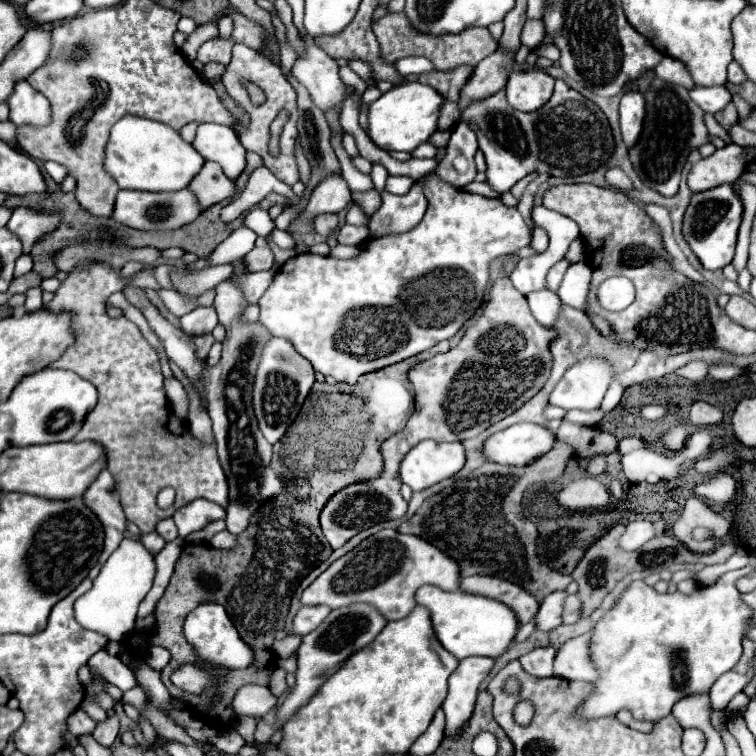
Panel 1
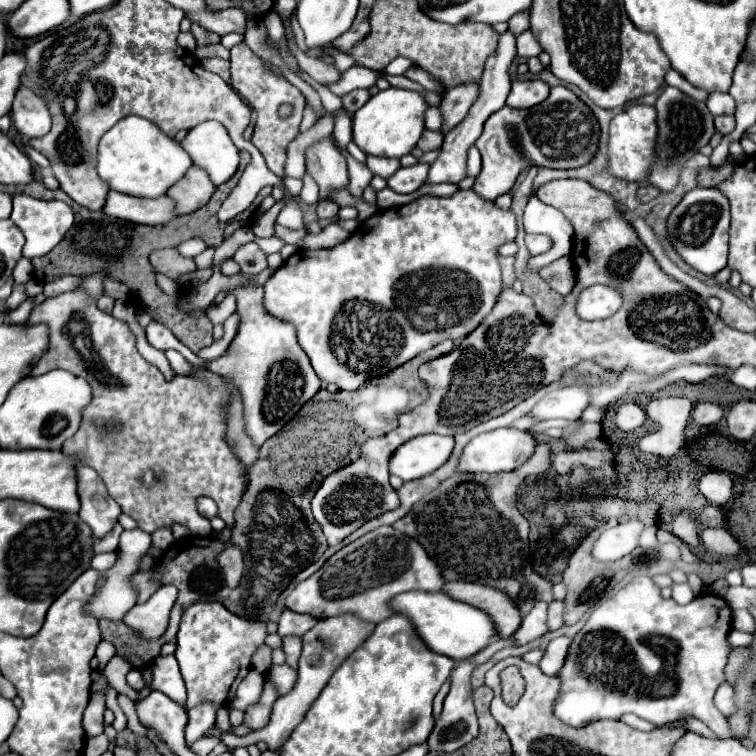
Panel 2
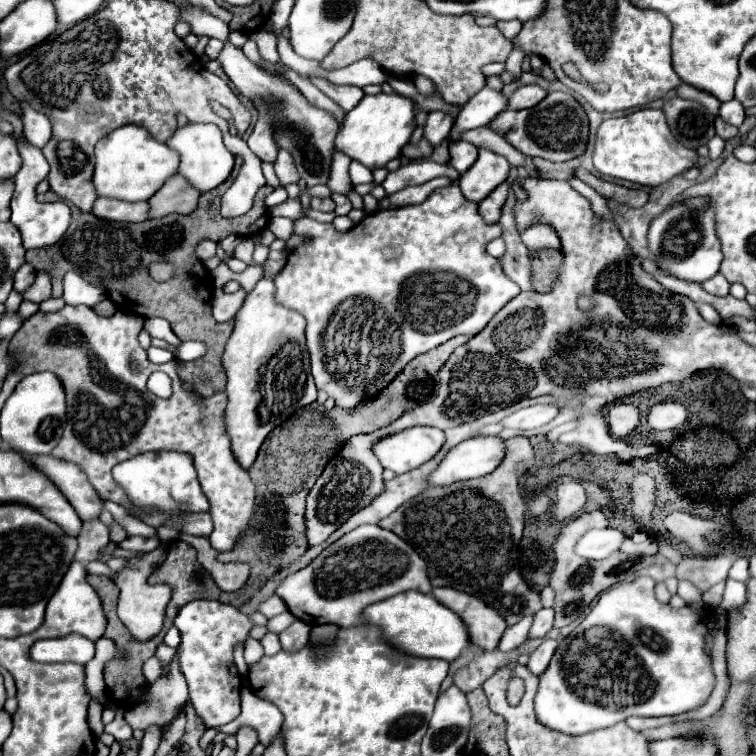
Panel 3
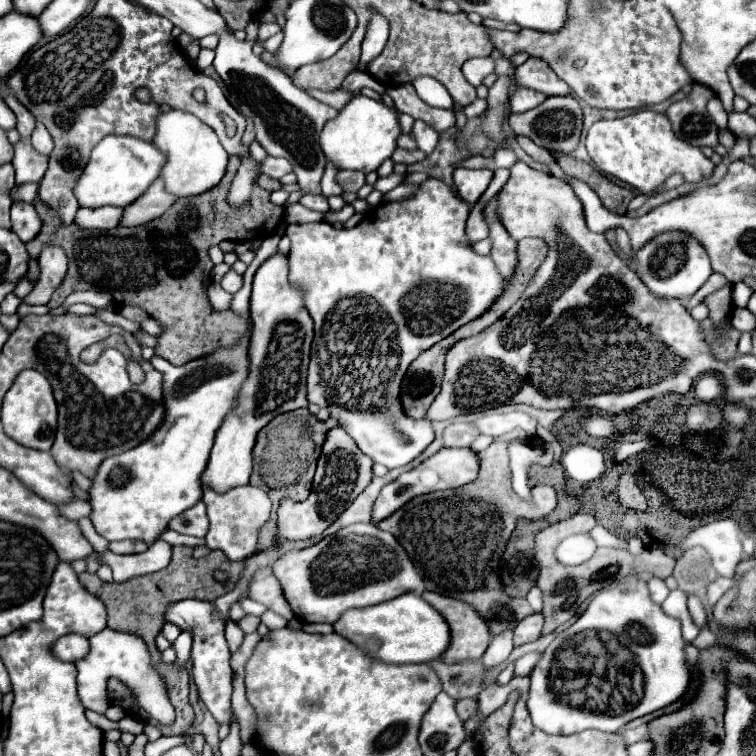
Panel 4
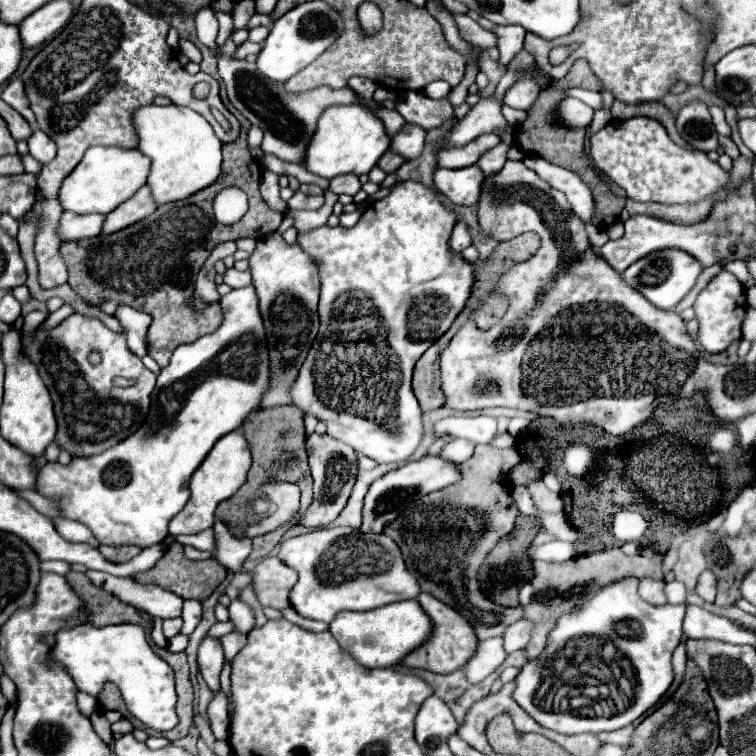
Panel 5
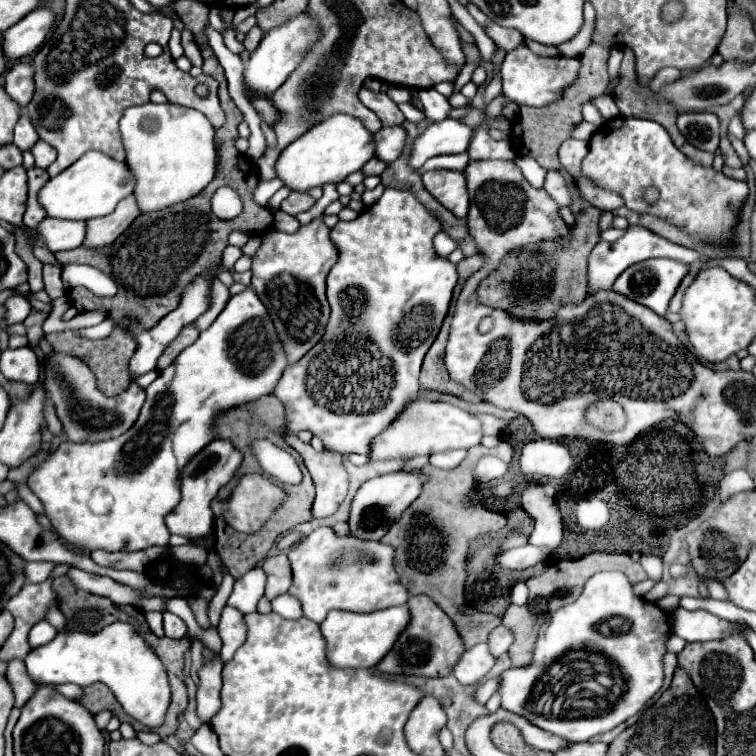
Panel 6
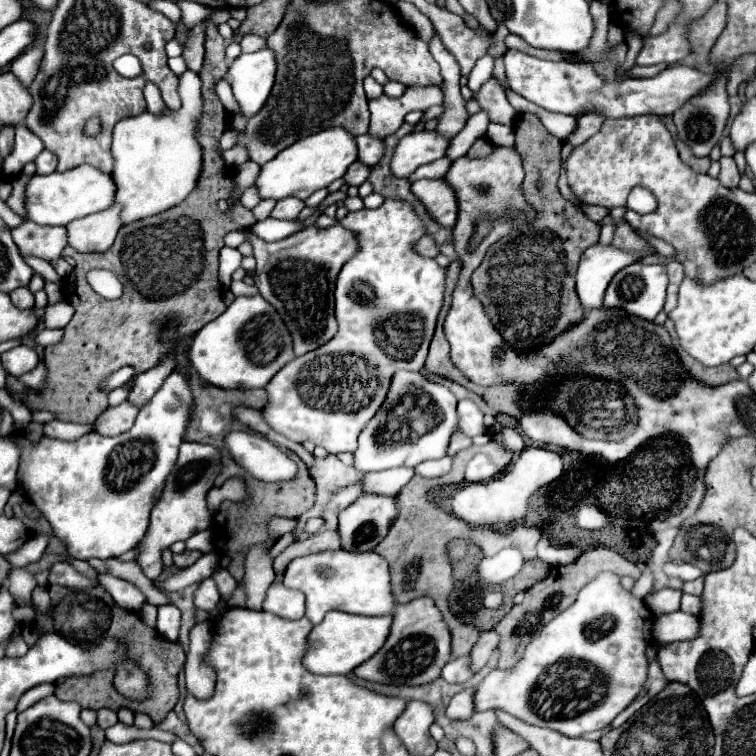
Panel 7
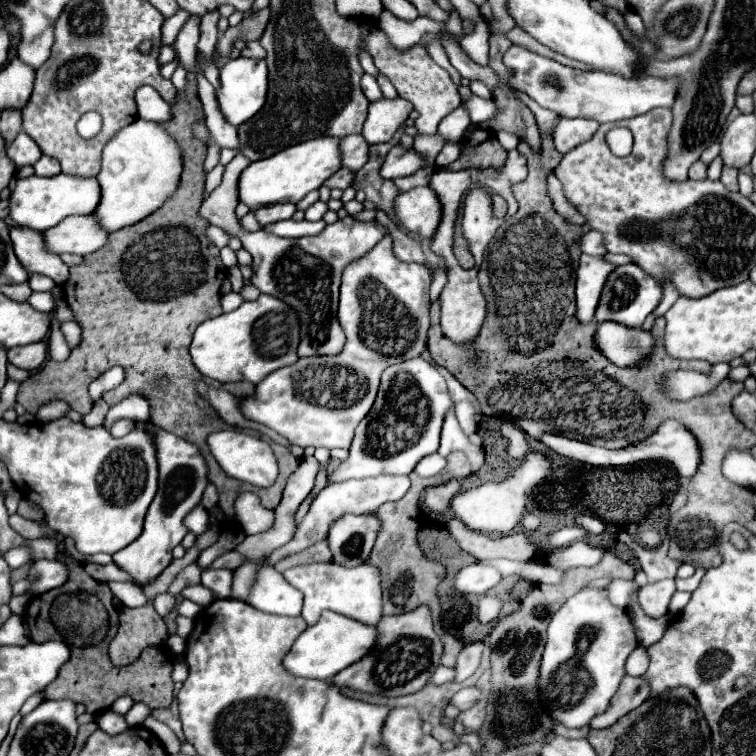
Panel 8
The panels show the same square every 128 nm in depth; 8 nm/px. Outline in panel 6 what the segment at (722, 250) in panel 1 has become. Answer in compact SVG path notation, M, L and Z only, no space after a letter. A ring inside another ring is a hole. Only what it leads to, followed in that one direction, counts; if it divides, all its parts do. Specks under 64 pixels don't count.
M652 258L652 260L644 260L640 264L634 264L632 268L628 268L624 274L618 276L618 280L614 282L612 290L652 308L656 314L664 316L668 310L668 304L672 300L672 296L676 294L676 288L680 286L682 278L688 274L690 266L678 260L670 260L670 258Z

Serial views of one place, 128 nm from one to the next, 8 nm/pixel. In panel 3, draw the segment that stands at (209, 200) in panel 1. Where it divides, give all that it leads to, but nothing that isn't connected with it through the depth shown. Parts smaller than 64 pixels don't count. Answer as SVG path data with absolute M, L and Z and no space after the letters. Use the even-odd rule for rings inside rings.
M174 174L148 202L152 204L152 218L168 214L188 214L198 206L200 190L196 190L180 174Z

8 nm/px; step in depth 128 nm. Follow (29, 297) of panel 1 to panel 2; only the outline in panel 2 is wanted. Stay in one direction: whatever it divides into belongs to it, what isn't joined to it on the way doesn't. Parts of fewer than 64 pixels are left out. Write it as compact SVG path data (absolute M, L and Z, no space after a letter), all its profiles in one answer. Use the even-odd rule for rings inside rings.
M28 298L26 302L22 302L16 310L12 310L12 312L8 314L8 322L10 322L10 324L24 324L24 322L28 320L32 308L34 308L34 298Z

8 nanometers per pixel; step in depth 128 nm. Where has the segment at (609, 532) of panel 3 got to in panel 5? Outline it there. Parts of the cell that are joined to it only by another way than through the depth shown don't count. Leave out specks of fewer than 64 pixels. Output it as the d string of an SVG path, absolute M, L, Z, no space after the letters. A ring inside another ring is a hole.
M554 540L554 542L540 546L536 552L530 552L530 554L542 560L548 560L548 562L568 562L576 556L576 546L572 542Z

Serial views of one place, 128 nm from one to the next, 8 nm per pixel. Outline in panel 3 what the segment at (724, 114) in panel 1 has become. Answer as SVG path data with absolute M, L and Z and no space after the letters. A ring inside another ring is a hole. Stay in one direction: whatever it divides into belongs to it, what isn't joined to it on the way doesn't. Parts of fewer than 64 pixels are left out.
M718 116L718 118L716 118L716 134L718 134L720 138L724 138L724 140L730 140L730 138L734 138L734 136L738 134L738 128L732 126L732 124L728 124L728 122L724 122L724 120Z

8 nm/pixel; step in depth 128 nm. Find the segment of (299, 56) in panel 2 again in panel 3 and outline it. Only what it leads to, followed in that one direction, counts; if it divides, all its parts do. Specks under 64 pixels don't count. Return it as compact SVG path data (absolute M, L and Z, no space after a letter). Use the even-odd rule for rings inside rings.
M312 76L310 78L328 98L332 98L340 108L344 108L346 112L350 112L362 98L364 98L364 90L358 86L336 86L326 78L318 78Z

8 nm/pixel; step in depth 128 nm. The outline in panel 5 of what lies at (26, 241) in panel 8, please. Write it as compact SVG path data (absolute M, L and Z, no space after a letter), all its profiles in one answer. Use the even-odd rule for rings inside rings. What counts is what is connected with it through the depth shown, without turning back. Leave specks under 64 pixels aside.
M64 212L60 220L62 240L82 240L84 236L96 236L102 230L104 214L76 214Z

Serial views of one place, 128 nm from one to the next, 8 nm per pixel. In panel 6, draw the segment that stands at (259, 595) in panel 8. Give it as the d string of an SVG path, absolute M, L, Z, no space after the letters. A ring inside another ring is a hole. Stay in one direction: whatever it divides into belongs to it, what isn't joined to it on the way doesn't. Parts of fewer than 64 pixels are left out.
M282 594L282 596L274 598L272 600L272 610L276 614L280 614L282 618L288 618L288 620L300 620L302 618L300 602L290 594Z

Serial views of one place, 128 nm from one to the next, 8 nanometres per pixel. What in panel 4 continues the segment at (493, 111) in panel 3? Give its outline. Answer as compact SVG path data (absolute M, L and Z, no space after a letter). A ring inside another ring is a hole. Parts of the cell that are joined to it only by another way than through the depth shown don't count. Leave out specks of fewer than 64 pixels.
M478 98L478 100L472 102L468 108L464 108L464 114L466 114L466 118L476 118L476 116L482 116L482 114L486 112L486 108L488 108L488 102Z

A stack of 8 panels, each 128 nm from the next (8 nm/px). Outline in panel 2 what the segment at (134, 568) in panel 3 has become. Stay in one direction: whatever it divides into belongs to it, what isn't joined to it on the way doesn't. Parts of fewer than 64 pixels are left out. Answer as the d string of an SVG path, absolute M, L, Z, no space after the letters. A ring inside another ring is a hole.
M156 592L146 604L136 604L124 618L124 624L134 628L140 636L154 640L156 636L162 636L168 626L168 614L174 600L176 592Z

